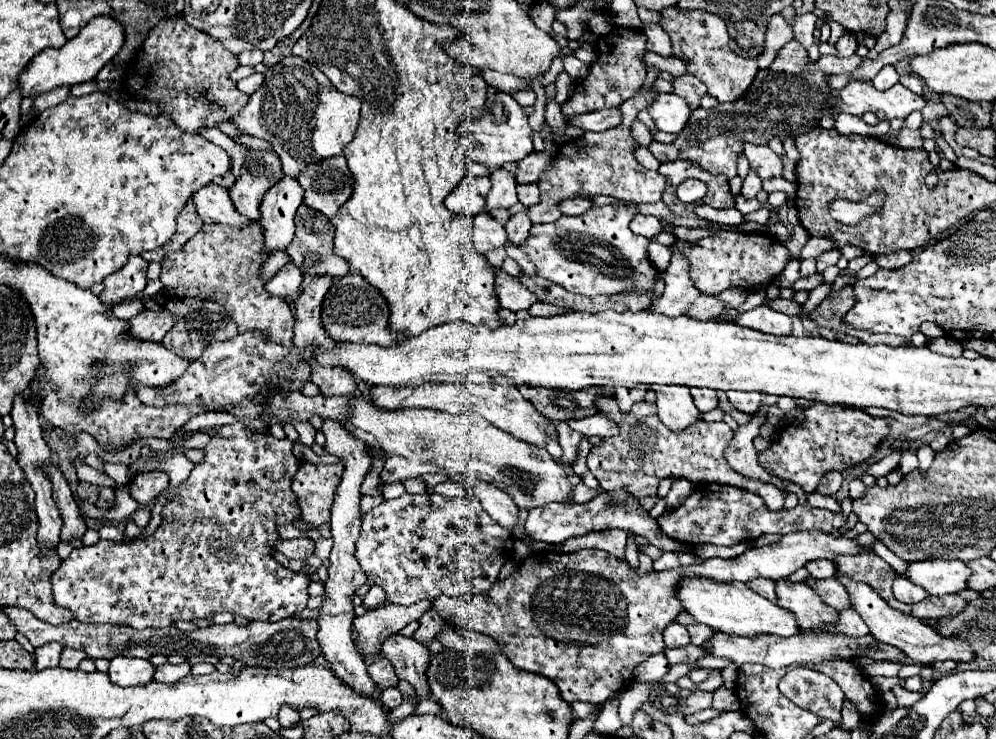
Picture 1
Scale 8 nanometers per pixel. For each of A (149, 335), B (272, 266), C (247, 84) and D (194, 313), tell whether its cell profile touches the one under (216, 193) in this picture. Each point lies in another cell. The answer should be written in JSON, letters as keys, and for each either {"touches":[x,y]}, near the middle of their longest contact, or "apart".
{"A":"apart","B":"apart","C":"apart","D":"apart"}

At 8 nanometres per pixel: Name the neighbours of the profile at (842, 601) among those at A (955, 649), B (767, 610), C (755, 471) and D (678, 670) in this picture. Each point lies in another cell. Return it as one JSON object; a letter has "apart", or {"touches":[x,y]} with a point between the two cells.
{"A":{"touches":[845,589]},"B":"apart","C":"apart","D":"apart"}

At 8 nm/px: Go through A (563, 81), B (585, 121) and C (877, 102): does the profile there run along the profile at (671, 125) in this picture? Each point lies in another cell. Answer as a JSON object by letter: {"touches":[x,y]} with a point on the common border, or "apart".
{"A":"apart","B":"apart","C":{"touches":[686,122]}}

